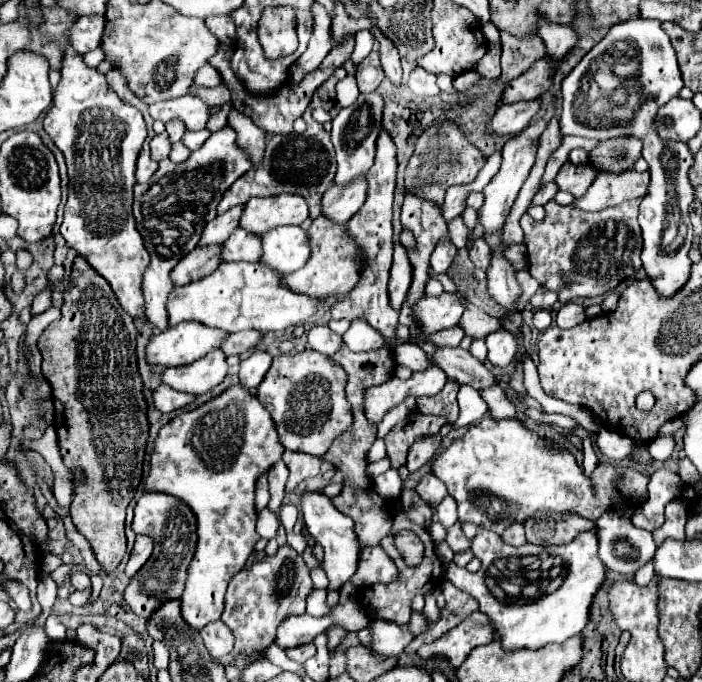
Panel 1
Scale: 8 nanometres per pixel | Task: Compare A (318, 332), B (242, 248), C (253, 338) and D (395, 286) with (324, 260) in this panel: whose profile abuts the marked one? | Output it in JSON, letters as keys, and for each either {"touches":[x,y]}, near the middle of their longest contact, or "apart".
{"A":"apart","B":"apart","C":"apart","D":"apart"}

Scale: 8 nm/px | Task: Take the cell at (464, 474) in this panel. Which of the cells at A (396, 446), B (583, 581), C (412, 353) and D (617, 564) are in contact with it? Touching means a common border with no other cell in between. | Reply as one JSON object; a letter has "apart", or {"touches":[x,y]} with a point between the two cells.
{"A":"apart","B":{"touches":[490,530]},"C":"apart","D":{"touches":[604,513]}}

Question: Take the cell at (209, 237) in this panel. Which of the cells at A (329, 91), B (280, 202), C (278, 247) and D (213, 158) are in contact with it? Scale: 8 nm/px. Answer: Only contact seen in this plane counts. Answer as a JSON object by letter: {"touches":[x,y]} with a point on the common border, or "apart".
{"A":{"touches":[229,208]},"B":{"touches":[241,216]},"C":"apart","D":{"touches":[203,229]}}

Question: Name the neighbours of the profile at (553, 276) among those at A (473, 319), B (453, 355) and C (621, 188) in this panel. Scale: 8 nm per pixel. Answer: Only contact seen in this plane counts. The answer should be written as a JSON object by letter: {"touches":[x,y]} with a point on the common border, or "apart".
{"A":"apart","B":"apart","C":{"touches":[606,207]}}

